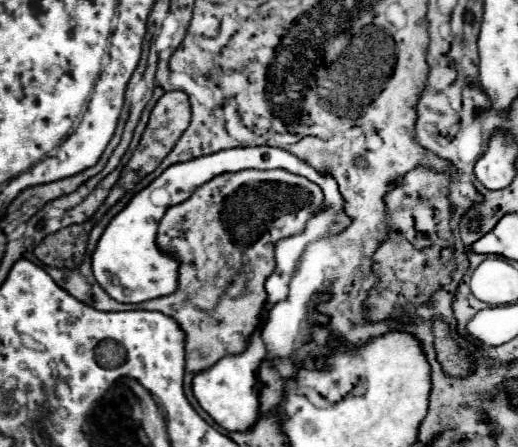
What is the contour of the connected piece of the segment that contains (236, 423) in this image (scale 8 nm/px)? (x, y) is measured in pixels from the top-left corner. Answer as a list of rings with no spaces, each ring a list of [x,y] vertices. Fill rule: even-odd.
[[[252,333],[248,345],[238,355],[226,355],[216,365],[206,371],[194,375],[192,391],[200,407],[224,429],[228,431],[246,431],[258,419],[258,395],[260,395],[260,381],[256,377],[258,365],[268,357],[260,333]]]

